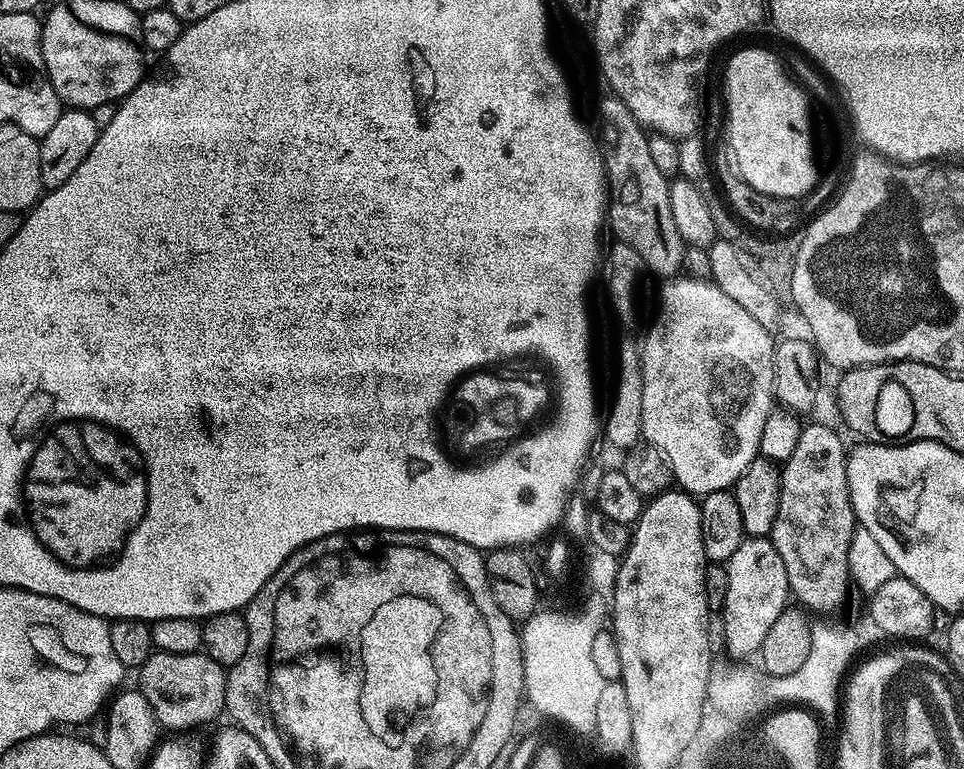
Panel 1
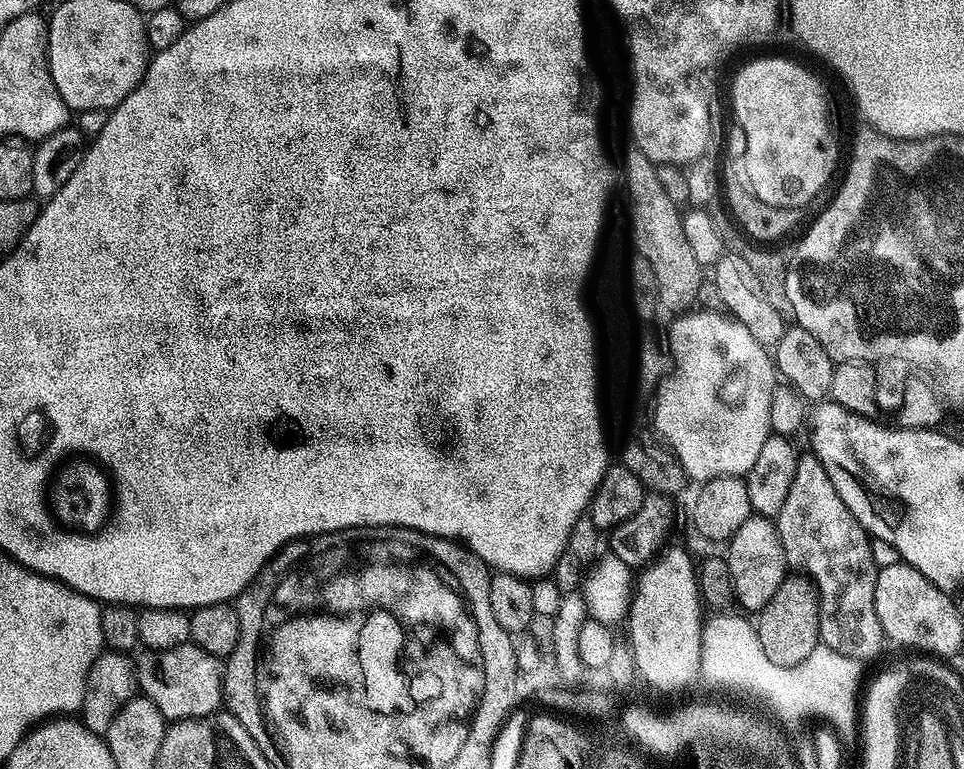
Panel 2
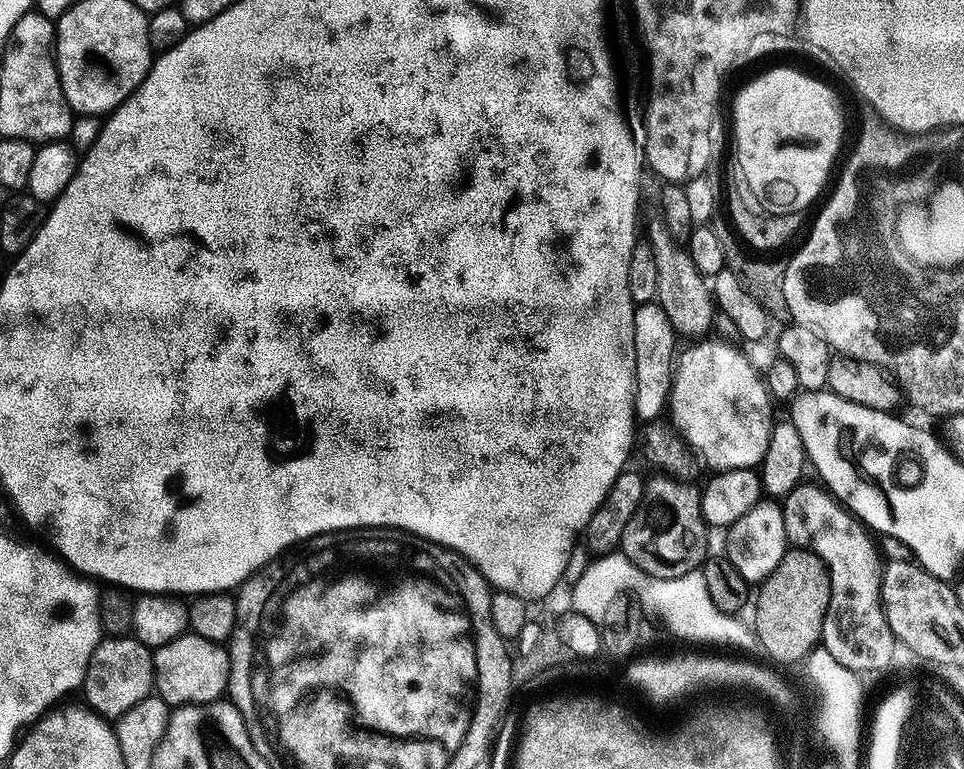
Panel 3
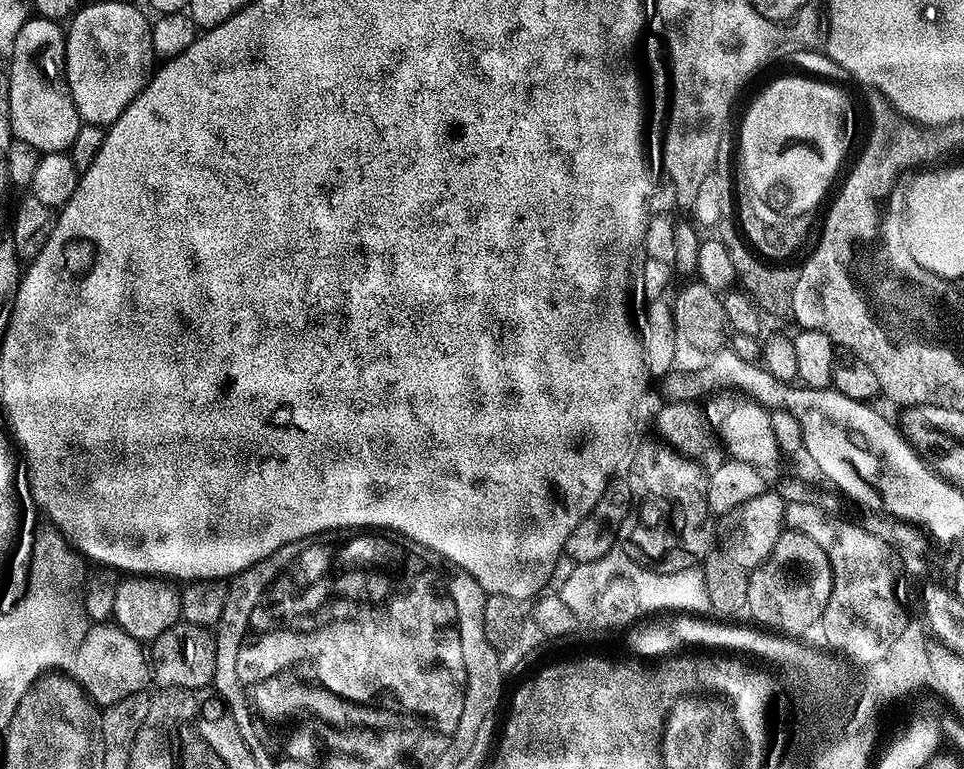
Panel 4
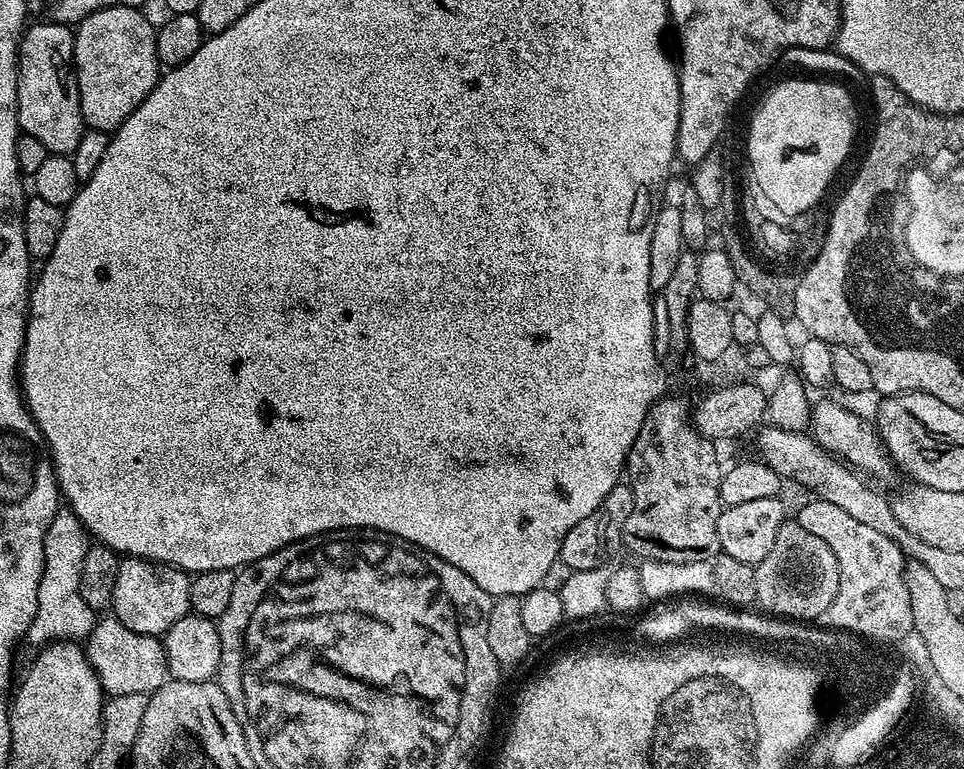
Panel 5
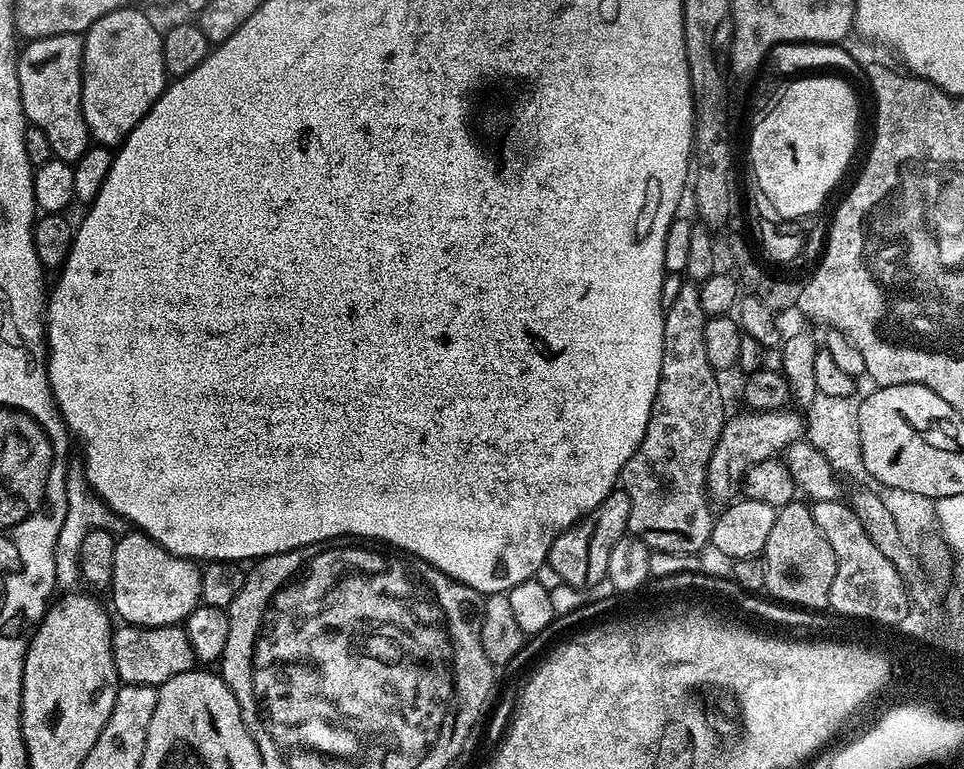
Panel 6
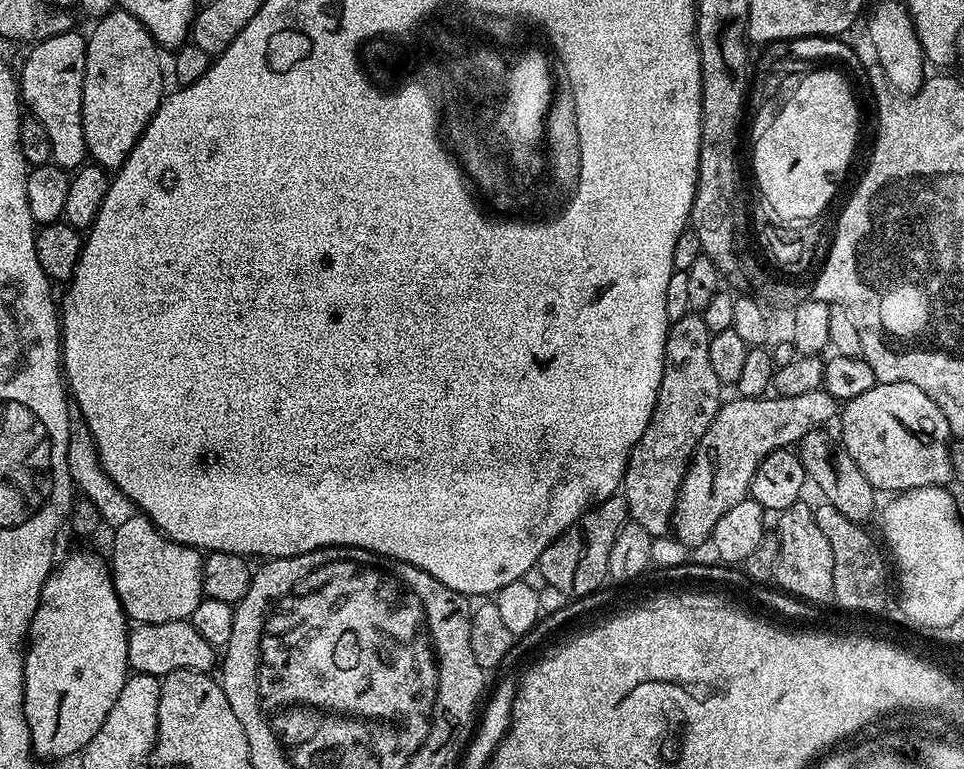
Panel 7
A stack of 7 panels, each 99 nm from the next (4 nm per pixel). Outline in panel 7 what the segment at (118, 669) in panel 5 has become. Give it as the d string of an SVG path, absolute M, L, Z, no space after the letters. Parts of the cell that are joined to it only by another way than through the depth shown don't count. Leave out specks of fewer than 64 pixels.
M191 619L157 624L136 624L128 634L128 667L133 673L163 678L174 670L192 670L211 673L218 664L218 652L198 630Z

